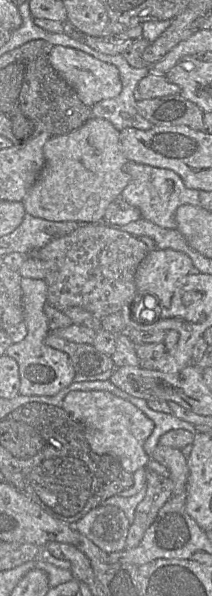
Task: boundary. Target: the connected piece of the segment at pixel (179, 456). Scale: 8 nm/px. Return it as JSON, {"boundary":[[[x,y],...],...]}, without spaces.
{"boundary":[[[158,444],[151,455],[151,459],[165,466],[173,481],[173,495],[187,492],[189,468],[187,457],[180,449]]]}

